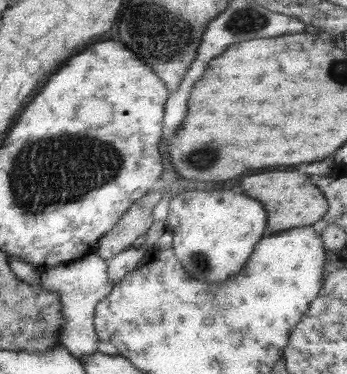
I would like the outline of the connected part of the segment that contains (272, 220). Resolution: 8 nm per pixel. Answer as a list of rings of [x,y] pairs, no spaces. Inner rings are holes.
[[[297,170],[255,174],[245,178],[241,186],[249,196],[261,200],[265,208],[269,208],[268,230],[271,230],[272,234],[283,233],[293,228],[321,226],[324,224],[325,216],[328,215],[330,205],[325,194],[311,182],[307,174],[301,174]]]

